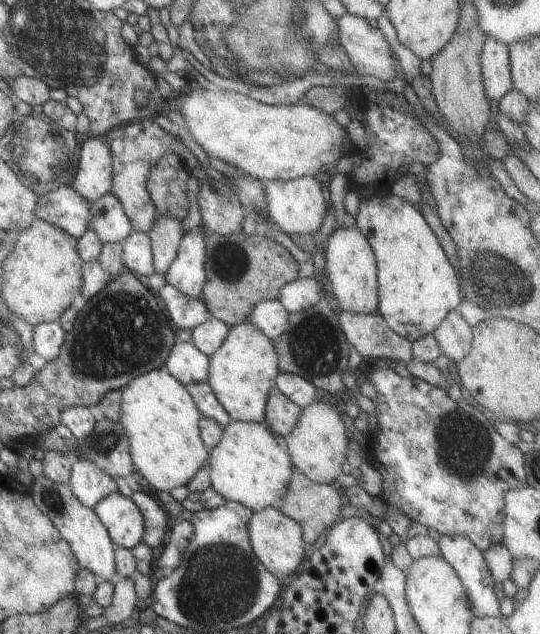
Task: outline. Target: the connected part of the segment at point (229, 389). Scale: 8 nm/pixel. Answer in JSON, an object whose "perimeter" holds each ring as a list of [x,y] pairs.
{"perimeter":[[[241,321],[228,327],[225,340],[208,357],[205,382],[230,420],[263,421],[266,400],[278,373],[278,356],[272,339],[260,333],[250,322]]]}

